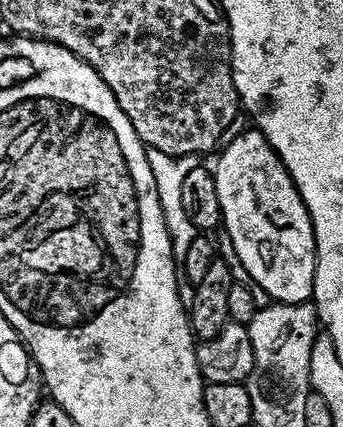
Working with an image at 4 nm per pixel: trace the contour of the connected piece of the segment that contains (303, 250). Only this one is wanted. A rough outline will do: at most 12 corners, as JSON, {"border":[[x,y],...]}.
{"border":[[266,135],[212,168],[221,227],[271,301],[305,304],[312,218]]}

